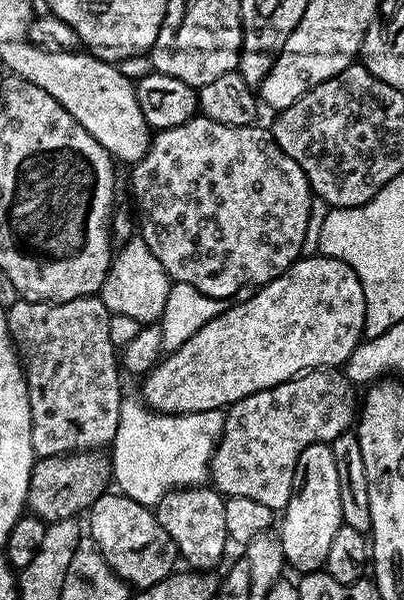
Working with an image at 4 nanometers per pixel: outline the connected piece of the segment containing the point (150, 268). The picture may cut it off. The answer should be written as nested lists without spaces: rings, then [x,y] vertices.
[[[141,237],[125,240],[122,252],[117,252],[111,262],[110,272],[100,292],[100,298],[110,310],[111,315],[133,317],[140,324],[158,323],[164,313],[164,305],[168,305],[168,289],[171,285],[170,274],[156,261],[152,249]]]

